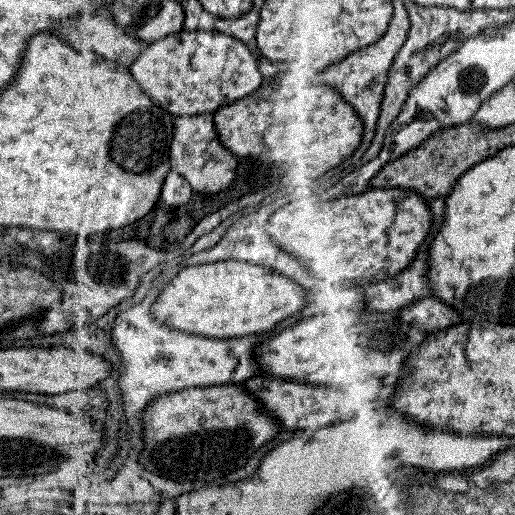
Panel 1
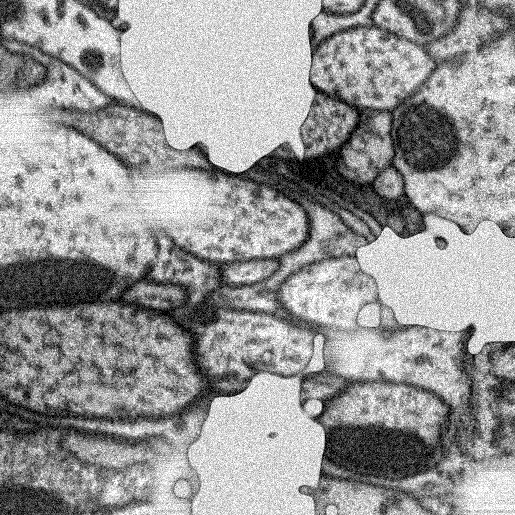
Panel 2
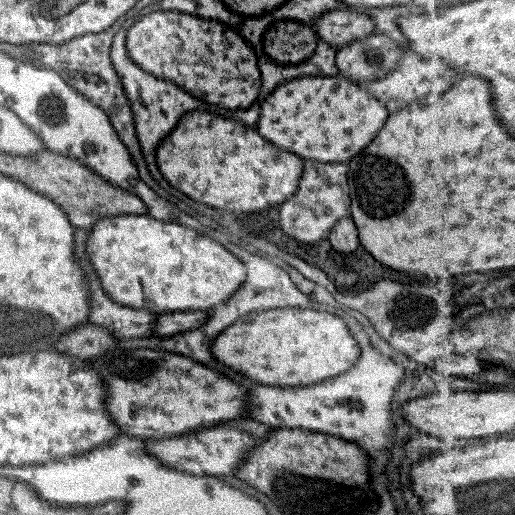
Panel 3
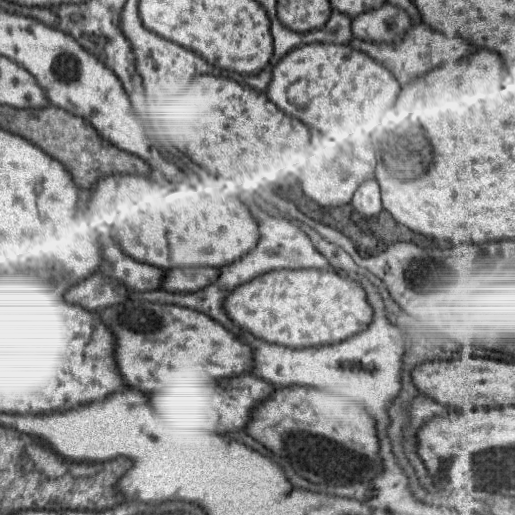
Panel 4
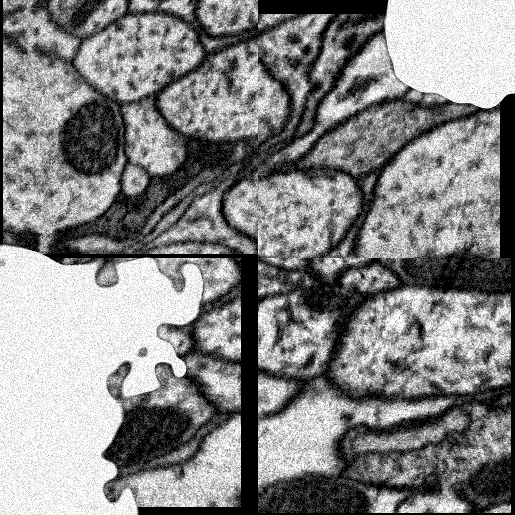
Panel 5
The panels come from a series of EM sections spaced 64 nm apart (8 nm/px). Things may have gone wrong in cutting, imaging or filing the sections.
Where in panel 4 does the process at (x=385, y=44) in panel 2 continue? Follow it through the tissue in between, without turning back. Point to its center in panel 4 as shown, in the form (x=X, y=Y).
(x=341, y=90)

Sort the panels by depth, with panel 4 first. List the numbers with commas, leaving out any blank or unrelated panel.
4, 3, 1, 5, 2

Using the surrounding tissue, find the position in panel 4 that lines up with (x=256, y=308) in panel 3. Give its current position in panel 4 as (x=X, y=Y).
(x=279, y=267)

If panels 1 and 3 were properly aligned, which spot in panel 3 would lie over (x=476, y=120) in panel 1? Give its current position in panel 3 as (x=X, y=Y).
(x=48, y=150)

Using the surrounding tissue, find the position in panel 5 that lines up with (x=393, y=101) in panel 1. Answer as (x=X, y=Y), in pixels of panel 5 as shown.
(x=330, y=74)

